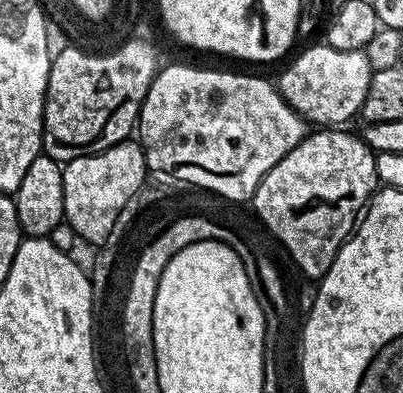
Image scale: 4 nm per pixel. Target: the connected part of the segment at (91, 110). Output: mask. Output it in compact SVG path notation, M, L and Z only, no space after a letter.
M140 42L125 46L110 58L95 58L73 46L58 54L56 51L49 64L45 93L45 130L41 134L44 153L64 164L126 141L134 133L147 88L151 88L149 76L155 77L157 72L153 67L153 51Z

